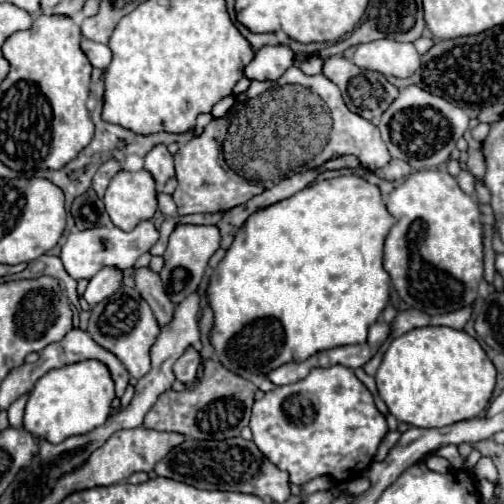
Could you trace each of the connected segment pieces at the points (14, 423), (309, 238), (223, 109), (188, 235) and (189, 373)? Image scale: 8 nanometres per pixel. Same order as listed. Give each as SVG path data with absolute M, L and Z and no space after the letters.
M27 393L27 395L21 395L21 397L7 409L11 427L21 427L21 425L23 425L23 413L25 413L25 403L27 403L27 399L29 399L29 393Z
M359 175L317 181L293 197L251 215L213 271L207 289L215 313L211 343L221 363L237 375L263 377L283 363L303 361L331 347L365 343L369 327L389 301L383 243L393 225L395 217L389 215L379 187Z
M229 95L229 97L221 99L221 101L213 107L211 115L213 115L213 117L217 117L217 119L219 119L219 117L223 117L223 115L227 115L227 111L231 109L231 105L233 105L233 103L235 103L235 97L233 97L233 95Z
M189 223L175 225L169 237L167 251L163 255L165 265L163 265L163 271L159 273L165 285L165 291L173 303L183 301L191 291L199 287L203 273L207 269L207 261L219 249L219 243L221 243L221 235L219 235L217 225L189 225Z
M185 351L183 357L177 359L173 371L175 371L175 379L181 381L187 389L197 385L197 371L201 365L201 357L197 351Z

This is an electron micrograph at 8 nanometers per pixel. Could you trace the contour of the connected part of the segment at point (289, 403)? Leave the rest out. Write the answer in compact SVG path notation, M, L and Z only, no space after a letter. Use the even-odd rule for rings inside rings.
M331 365L325 369L315 369L307 379L301 379L293 385L275 387L265 393L263 399L255 401L249 427L253 431L253 443L261 449L261 453L279 469L289 473L289 483L305 485L315 477L331 477L337 483L351 481L365 471L365 453L367 467L371 465L381 439L387 433L387 421L375 407L371 391L355 377L349 367Z

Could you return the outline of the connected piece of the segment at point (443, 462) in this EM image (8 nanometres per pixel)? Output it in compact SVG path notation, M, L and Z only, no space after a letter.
M437 455L427 459L427 467L429 467L431 471L435 471L435 473L447 473L447 471L451 471L449 461L447 461L447 459L443 459L443 457L437 457Z

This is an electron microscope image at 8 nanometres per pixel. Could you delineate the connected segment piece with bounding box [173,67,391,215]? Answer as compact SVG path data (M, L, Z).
M289 67L276 81L251 81L241 97L249 101L245 101L231 119L223 147L217 139L217 121L211 121L199 137L193 137L177 151L175 171L179 185L173 199L179 215L229 211L247 203L269 185L289 177L289 159L285 155L295 155L295 159L291 159L291 169L295 165L295 173L345 153L357 155L365 167L383 167L391 161L379 129L367 119L351 113L341 99L339 87L325 75L309 77L299 67Z

